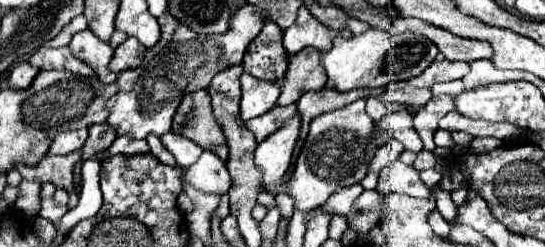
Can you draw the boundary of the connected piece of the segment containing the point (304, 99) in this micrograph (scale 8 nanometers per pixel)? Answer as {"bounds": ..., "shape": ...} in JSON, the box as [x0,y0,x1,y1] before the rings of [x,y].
{"bounds":[295,88,375,158],"shape":[[[323,88],[319,92],[307,92],[299,98],[297,102],[297,108],[301,112],[301,136],[299,136],[299,142],[295,146],[295,158],[301,150],[301,144],[303,140],[307,138],[307,130],[309,130],[309,122],[311,118],[317,118],[319,114],[323,112],[329,112],[329,110],[335,110],[335,108],[341,108],[341,106],[347,106],[349,102],[357,100],[357,98],[367,98],[371,96],[375,90],[367,90],[367,88],[355,88],[355,90],[349,90],[349,92],[339,92],[339,90],[333,90],[333,88]]]}

